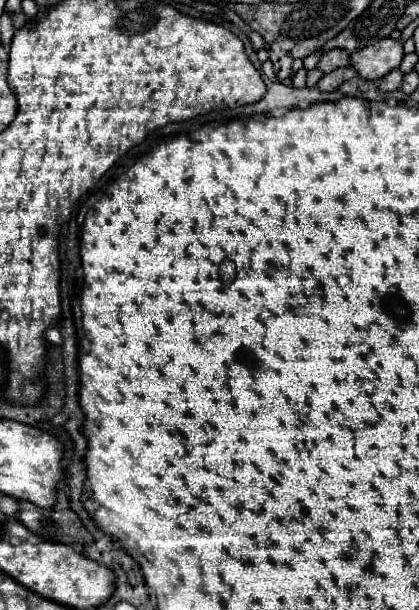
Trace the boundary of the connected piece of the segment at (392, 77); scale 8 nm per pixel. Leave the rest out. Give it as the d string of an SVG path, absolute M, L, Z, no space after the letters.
M396 68L396 70L392 70L392 72L388 72L384 78L380 78L378 80L378 88L382 90L382 92L390 92L390 90L398 90L400 88L400 84L402 84L402 72L400 72L400 68Z

